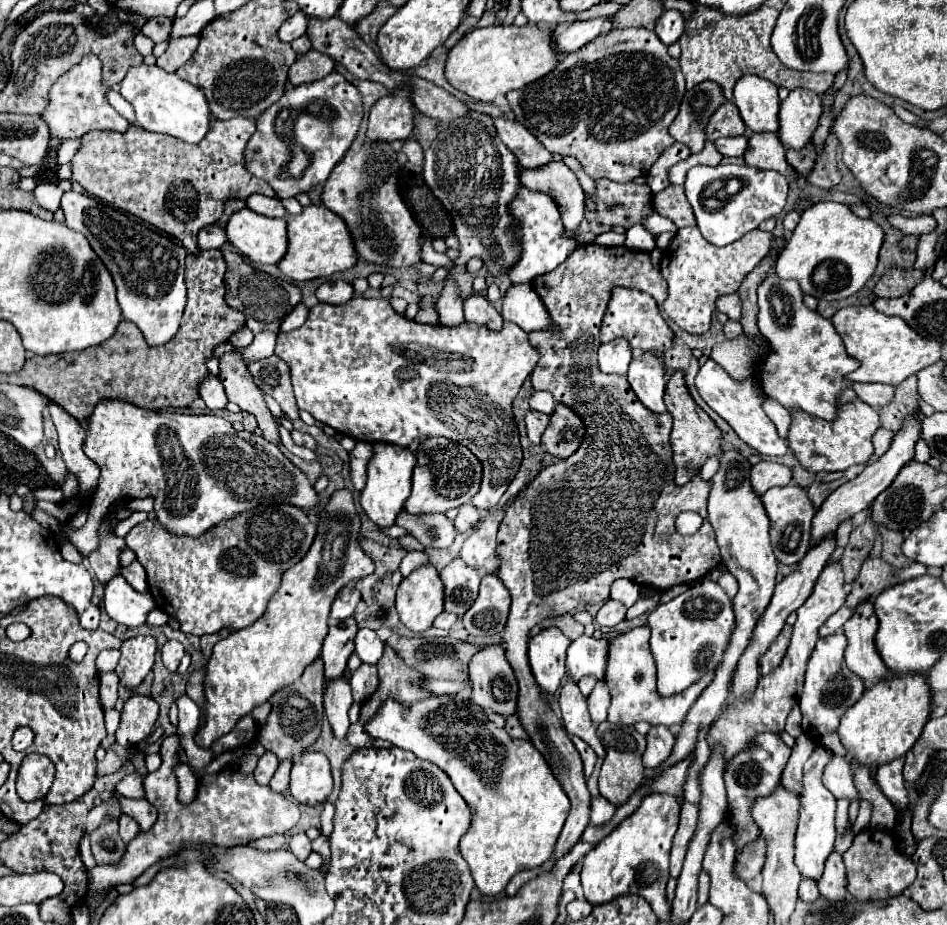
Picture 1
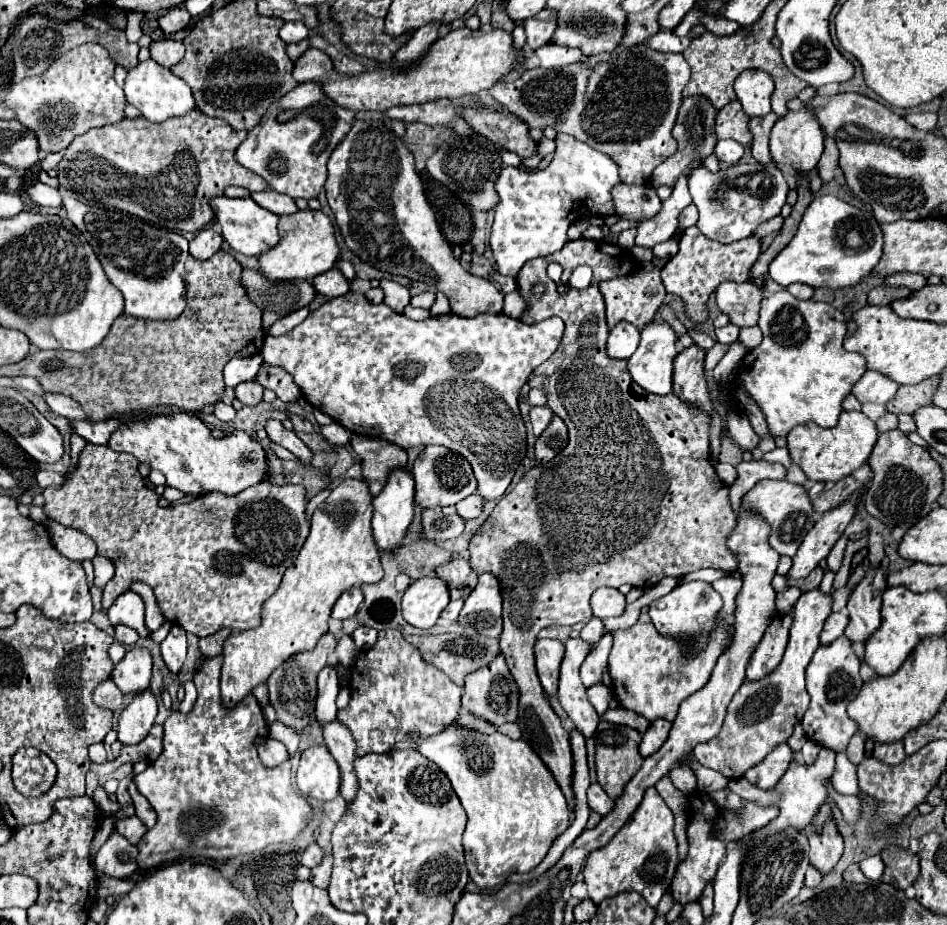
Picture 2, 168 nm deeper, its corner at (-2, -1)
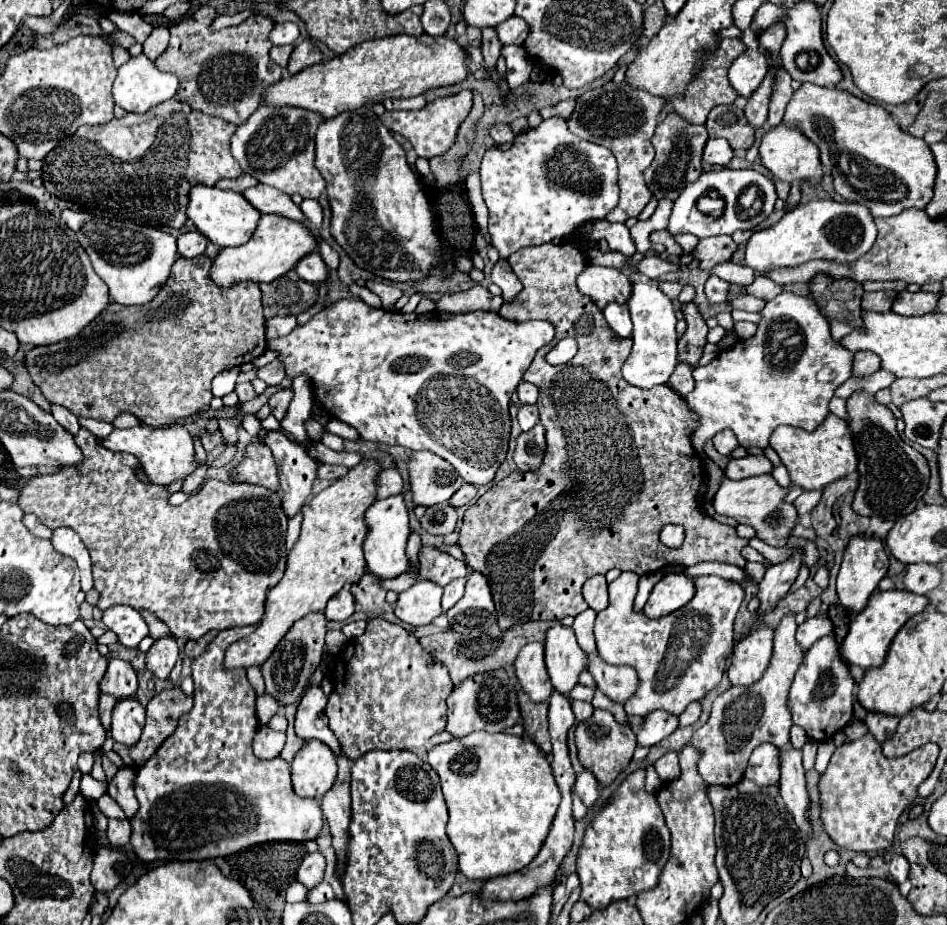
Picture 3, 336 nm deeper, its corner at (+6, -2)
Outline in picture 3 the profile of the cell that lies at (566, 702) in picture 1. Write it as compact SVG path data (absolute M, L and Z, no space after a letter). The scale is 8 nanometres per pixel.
M556 623L546 633L546 667L554 691L568 695L578 683L578 673L584 669L584 651L578 649L572 629Z

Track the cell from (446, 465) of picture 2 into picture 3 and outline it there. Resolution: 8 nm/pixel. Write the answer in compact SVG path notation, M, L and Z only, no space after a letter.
M414 451L408 459L408 477L414 505L436 505L448 501L464 483L456 469L432 451Z

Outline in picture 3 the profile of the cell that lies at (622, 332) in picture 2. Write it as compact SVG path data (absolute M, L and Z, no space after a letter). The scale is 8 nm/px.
M606 305L604 317L608 327L614 331L618 339L628 339L632 335L632 321L628 317L628 305Z

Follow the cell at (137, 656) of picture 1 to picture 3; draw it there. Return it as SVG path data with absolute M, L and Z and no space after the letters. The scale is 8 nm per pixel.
M110 659L108 671L100 683L102 683L100 691L114 695L116 699L132 697L132 695L136 695L136 689L138 689L138 679L136 679L134 667L122 659Z

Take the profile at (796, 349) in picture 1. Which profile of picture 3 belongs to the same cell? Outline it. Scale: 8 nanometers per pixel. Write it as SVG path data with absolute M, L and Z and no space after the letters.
M782 293L768 301L760 313L762 319L752 339L738 341L730 351L718 353L710 365L694 369L696 387L686 397L686 401L692 405L692 409L696 409L696 413L700 413L700 429L692 435L694 449L700 453L706 441L710 441L722 429L732 429L742 447L762 449L768 447L768 439L778 425L792 425L814 431L826 419L828 401L834 397L834 391L852 377L854 353L846 351L838 341L830 337L828 321L822 317L812 297Z

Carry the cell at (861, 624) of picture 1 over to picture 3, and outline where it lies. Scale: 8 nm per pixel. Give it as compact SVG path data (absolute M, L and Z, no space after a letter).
M854 537L852 543L848 543L846 553L844 553L844 561L838 573L838 599L840 603L854 615L862 613L870 595L878 589L880 579L886 575L888 571L888 555L884 553L882 541L876 537Z

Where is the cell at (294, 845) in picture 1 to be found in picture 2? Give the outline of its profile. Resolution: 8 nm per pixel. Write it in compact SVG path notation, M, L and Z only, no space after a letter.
M314 842L314 844L310 844L310 846L302 852L300 864L308 866L308 868L314 868L314 866L318 866L318 864L322 862L322 858L324 858L324 850Z

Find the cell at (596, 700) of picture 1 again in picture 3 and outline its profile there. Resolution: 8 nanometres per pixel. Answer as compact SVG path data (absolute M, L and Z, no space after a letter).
M576 685L570 693L570 699L580 699L580 701L592 701L592 697L594 697L594 689L582 685Z

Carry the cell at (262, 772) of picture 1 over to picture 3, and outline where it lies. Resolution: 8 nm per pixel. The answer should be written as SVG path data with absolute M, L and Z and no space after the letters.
M260 727L254 737L254 743L252 743L254 755L258 759L274 759L280 755L284 741L286 741L284 733L276 733L270 727Z

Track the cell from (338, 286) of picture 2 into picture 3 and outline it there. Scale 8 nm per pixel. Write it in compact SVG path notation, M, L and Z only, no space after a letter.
M318 253L304 257L304 261L300 261L300 265L296 265L296 273L300 275L300 279L304 279L312 285L322 285L328 281L328 267L324 265L324 261Z

